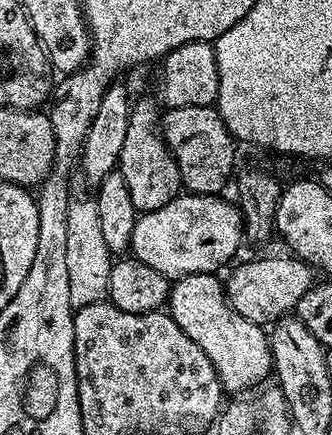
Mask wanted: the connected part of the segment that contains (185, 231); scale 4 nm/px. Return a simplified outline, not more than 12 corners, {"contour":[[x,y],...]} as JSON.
{"contour":[[225,197],[138,214],[132,258],[170,281],[211,275],[243,244]]}

